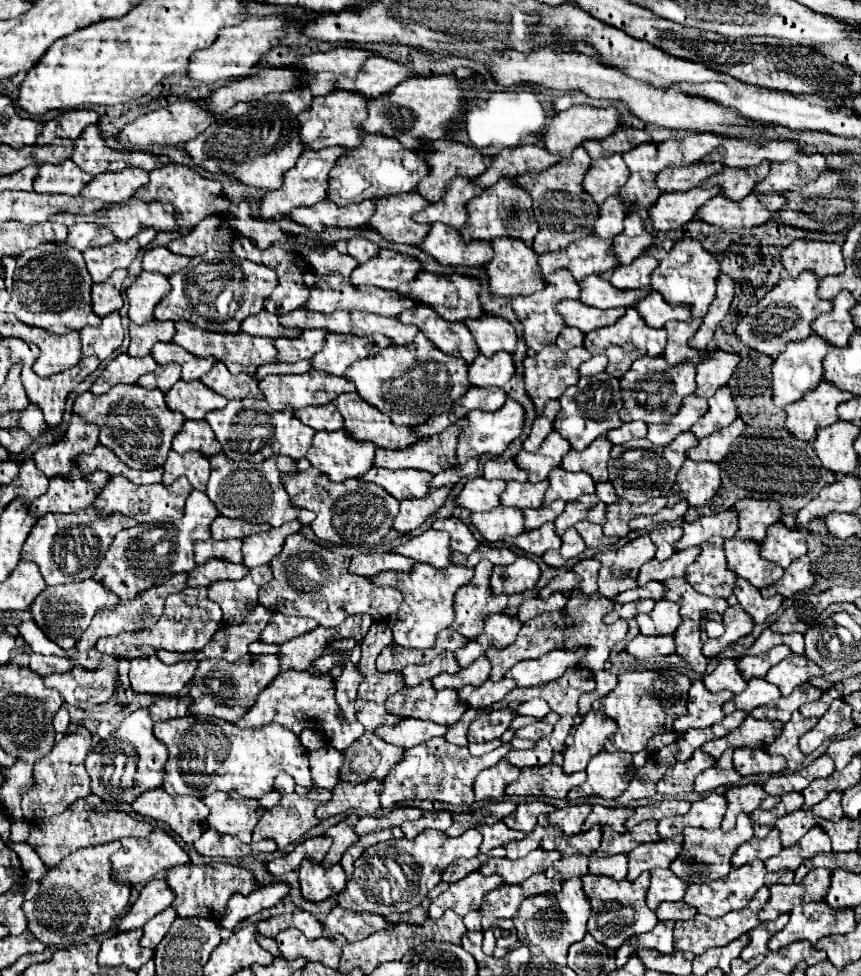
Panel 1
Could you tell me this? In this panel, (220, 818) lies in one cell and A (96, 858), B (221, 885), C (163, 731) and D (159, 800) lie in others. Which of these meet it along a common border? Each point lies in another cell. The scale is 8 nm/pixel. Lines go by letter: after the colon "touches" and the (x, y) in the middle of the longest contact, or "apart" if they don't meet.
A: apart
B: apart
C: touches (233, 791)
D: touches (208, 813)

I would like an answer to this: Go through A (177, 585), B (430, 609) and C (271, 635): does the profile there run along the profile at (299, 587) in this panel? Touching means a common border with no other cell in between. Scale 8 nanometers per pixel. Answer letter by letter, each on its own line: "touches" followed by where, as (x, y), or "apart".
A: apart
B: touches (389, 586)
C: touches (297, 616)

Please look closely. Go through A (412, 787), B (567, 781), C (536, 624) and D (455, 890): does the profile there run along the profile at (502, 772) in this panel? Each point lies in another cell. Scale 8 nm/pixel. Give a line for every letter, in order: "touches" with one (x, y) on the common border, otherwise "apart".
A: touches (478, 775)
B: touches (512, 782)
C: apart
D: apart

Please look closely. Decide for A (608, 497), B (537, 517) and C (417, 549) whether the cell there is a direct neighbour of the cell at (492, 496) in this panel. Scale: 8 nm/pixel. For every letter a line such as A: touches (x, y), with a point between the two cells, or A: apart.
A: apart
B: apart
C: apart

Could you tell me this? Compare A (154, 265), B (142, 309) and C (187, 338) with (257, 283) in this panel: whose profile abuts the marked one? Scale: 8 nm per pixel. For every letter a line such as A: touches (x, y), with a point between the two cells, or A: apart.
A: touches (177, 272)
B: touches (161, 298)
C: touches (206, 329)

